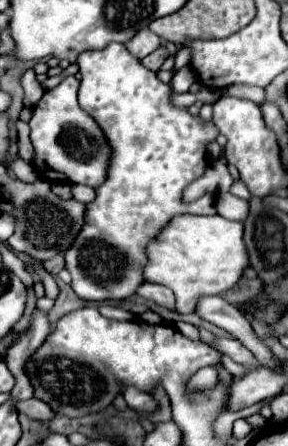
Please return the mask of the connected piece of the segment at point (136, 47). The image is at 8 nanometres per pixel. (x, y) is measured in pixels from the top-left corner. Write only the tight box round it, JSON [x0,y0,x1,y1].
[126,29,160,59]

